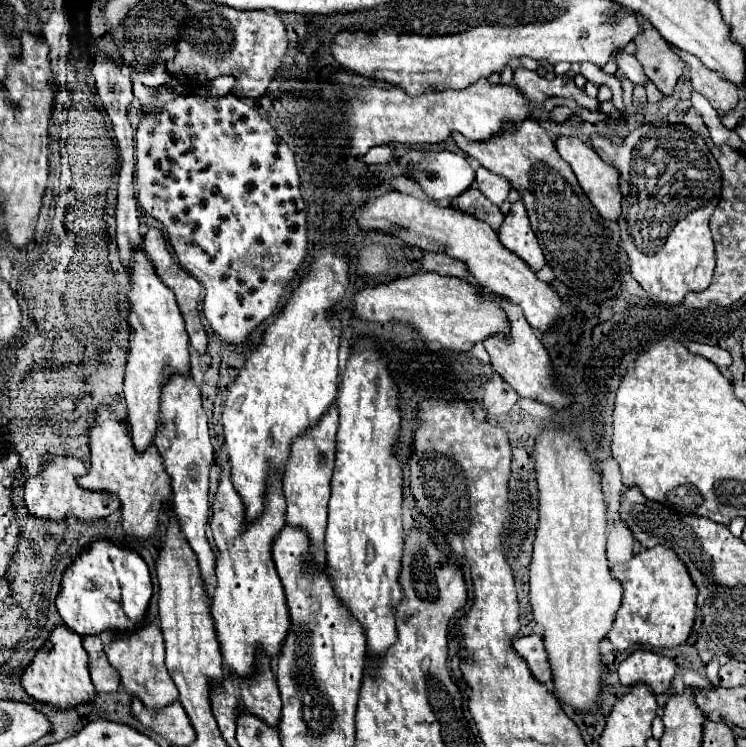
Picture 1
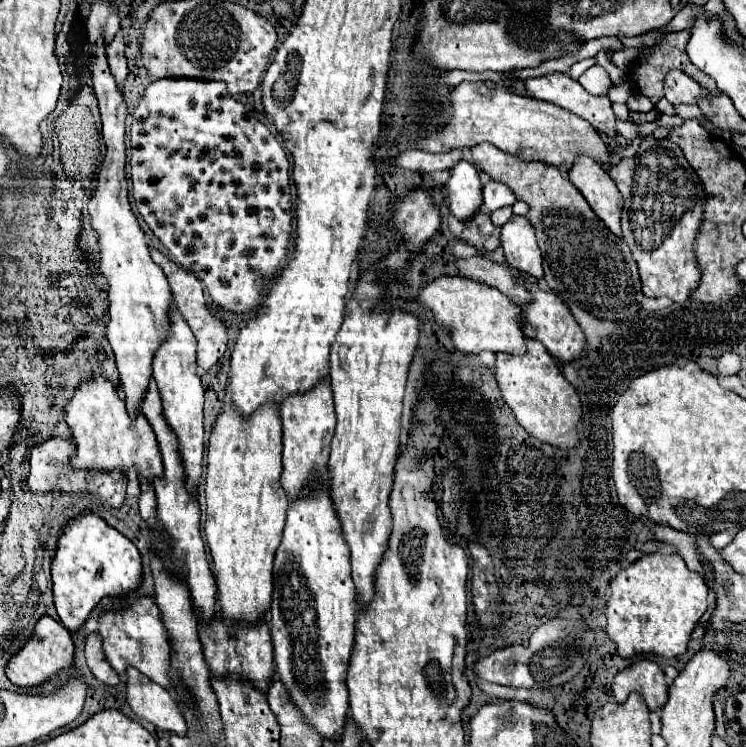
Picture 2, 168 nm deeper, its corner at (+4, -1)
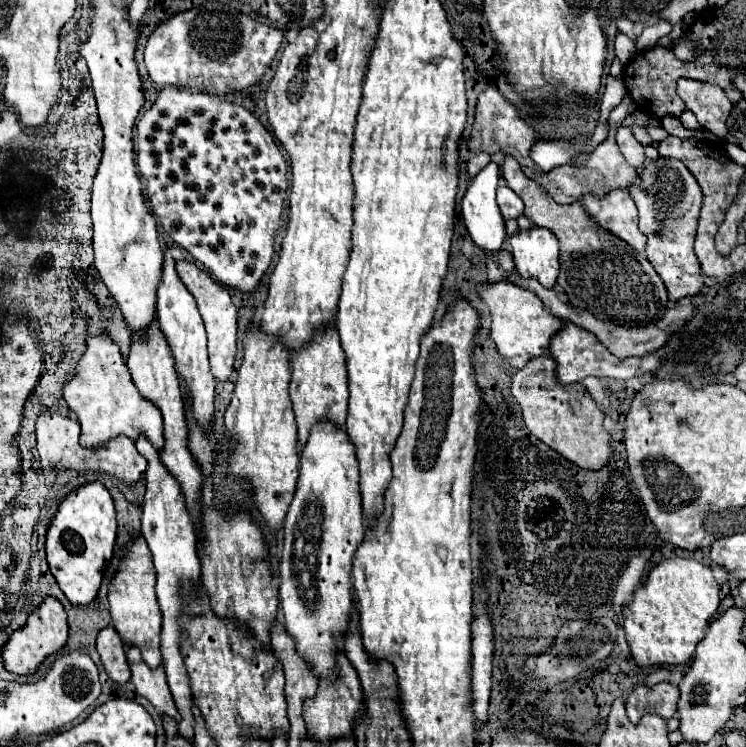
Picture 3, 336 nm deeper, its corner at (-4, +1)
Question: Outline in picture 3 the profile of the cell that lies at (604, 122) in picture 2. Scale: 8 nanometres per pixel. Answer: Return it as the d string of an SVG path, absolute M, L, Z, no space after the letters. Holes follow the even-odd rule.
M618 128L616 142L618 142L618 148L620 148L622 156L626 158L626 162L640 170L644 166L646 154L644 154L644 146L634 138L632 130L630 128Z

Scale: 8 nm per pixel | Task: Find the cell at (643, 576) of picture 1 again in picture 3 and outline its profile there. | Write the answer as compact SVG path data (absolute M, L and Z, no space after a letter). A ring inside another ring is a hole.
M668 558L656 564L648 580L634 592L634 600L624 608L624 632L632 658L640 668L658 664L686 664L696 644L704 638L710 618L720 604L720 586L708 566L688 558Z

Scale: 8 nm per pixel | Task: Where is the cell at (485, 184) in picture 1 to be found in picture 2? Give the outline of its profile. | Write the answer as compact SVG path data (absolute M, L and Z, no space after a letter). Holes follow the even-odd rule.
M496 180L486 182L482 194L484 194L484 206L490 212L494 212L498 208L504 208L504 206L512 206L516 202L514 192L506 184L496 182Z

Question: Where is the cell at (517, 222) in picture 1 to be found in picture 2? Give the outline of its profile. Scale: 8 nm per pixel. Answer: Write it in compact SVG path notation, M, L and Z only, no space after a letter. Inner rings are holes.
M512 216L502 226L502 248L508 266L528 272L532 278L542 276L542 256L536 244L534 228L524 216Z

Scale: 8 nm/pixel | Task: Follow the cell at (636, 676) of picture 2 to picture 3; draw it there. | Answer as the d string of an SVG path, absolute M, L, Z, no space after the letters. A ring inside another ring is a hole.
M660 682L654 688L646 688L644 684L638 684L626 700L628 718L632 724L638 724L644 714L652 712L668 720L676 716L678 698L680 698L680 690L668 682Z

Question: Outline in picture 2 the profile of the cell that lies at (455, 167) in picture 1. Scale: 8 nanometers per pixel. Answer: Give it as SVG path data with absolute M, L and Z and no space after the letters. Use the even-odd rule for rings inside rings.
M460 160L450 168L450 180L446 182L446 196L450 200L450 212L460 222L476 214L482 204L482 182L478 174L480 170L466 160Z

